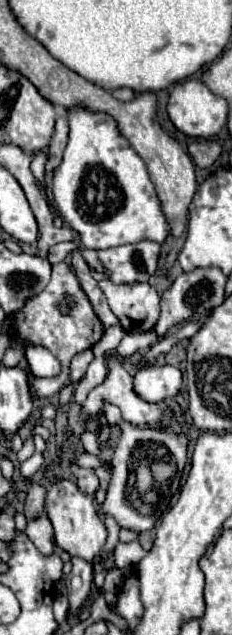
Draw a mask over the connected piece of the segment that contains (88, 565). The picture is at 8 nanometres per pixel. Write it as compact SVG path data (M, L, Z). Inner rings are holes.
M79 557L71 559L73 569L65 577L65 589L67 589L67 599L69 599L69 613L77 615L81 607L89 601L91 597L91 587L93 587L93 567L97 559L85 561Z

